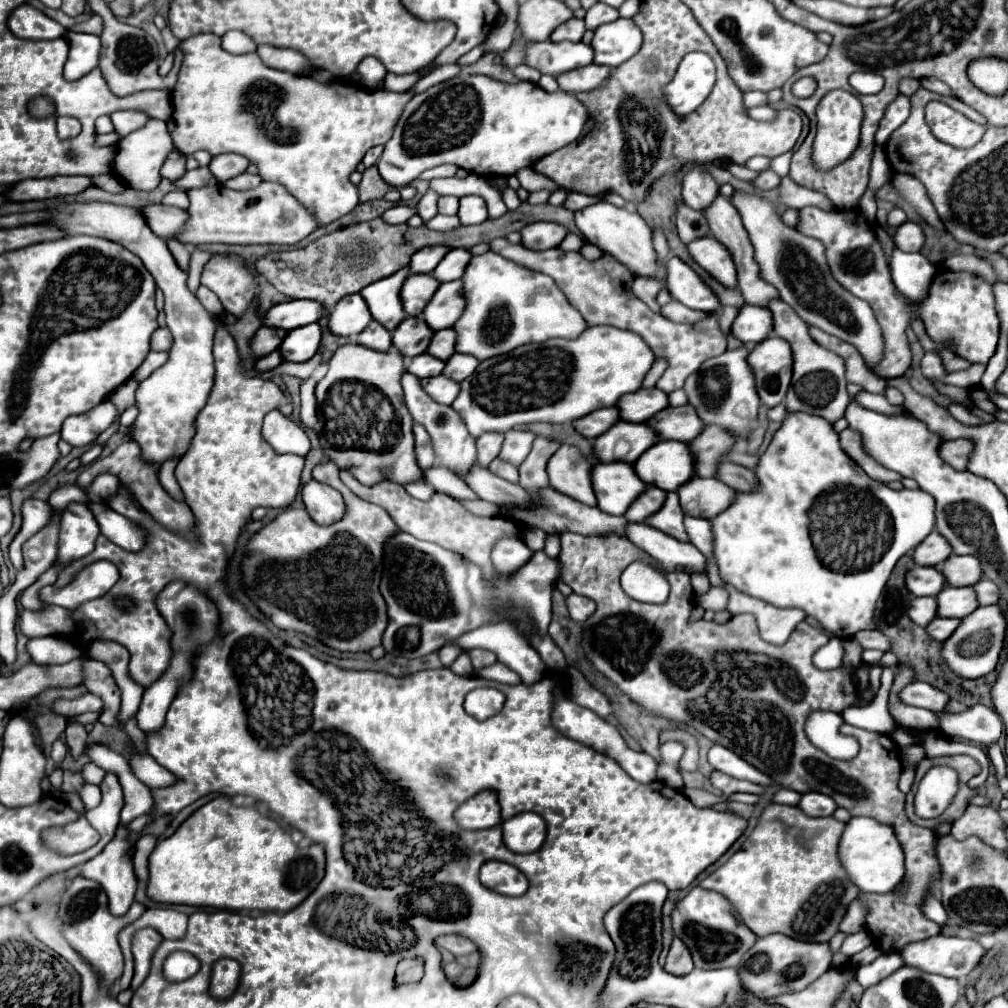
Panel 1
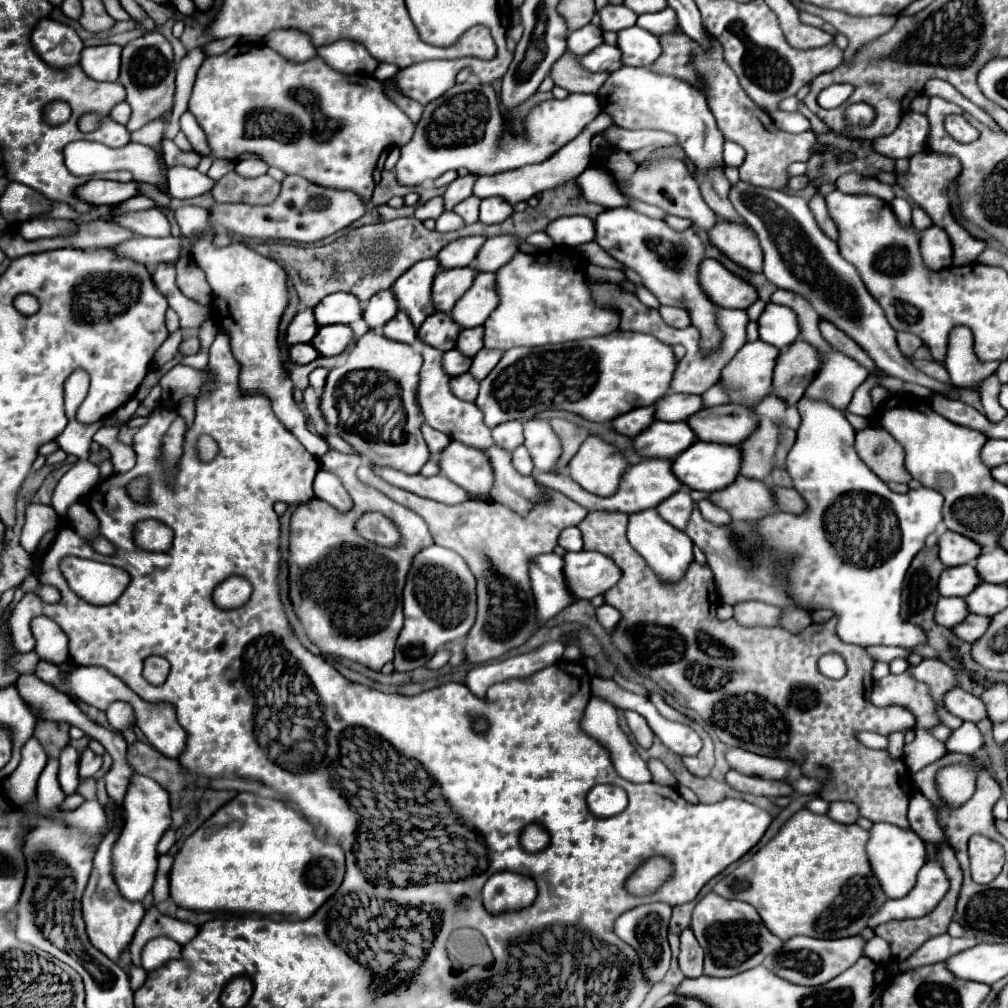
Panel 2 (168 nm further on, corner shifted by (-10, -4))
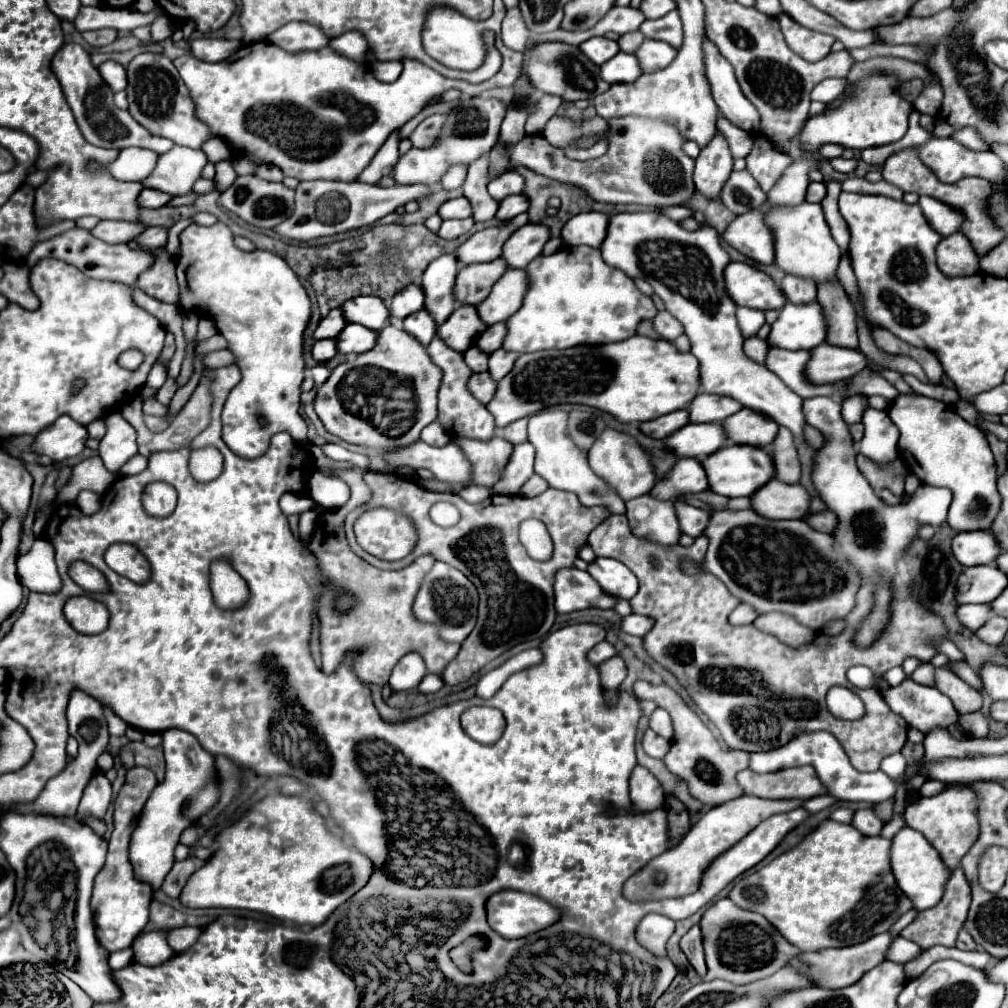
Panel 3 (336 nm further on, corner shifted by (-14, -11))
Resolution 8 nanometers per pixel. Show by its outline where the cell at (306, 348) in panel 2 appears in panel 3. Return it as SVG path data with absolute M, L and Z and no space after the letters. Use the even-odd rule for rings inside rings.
M318 340L312 346L312 358L316 362L328 362L336 354L336 340Z

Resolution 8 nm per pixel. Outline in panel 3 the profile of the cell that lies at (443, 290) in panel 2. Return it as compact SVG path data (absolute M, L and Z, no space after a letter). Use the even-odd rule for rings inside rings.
M496 258L486 264L472 264L464 266L458 272L456 284L454 284L454 296L456 304L464 306L478 306L488 294L492 284L506 272L506 262L502 258Z

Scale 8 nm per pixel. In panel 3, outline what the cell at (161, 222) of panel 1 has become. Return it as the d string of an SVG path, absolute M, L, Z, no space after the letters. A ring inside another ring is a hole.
M102 220L92 228L92 234L104 242L118 244L130 242L138 234L142 234L148 226L144 222L126 222L126 220Z

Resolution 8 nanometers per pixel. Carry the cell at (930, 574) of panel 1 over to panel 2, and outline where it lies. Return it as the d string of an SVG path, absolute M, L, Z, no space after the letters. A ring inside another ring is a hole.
M966 563L966 565L958 565L958 567L948 567L942 573L938 591L942 597L966 597L980 583L982 583L982 579L980 579L976 567Z

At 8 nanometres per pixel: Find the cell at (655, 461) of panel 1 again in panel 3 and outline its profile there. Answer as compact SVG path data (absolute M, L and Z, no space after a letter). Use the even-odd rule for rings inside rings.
M728 444L722 450L716 450L716 454L710 454L708 458L702 460L702 468L708 478L708 488L726 498L750 496L760 486L764 486L774 474L772 458L766 450L754 446L740 446L740 444Z

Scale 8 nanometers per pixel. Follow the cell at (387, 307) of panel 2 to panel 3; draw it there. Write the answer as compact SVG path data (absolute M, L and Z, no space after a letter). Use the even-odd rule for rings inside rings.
M410 284L410 286L406 286L404 290L400 290L400 292L392 298L388 310L390 310L390 318L400 318L400 320L404 320L406 316L422 310L422 306L424 306L422 288L420 288L418 284Z

